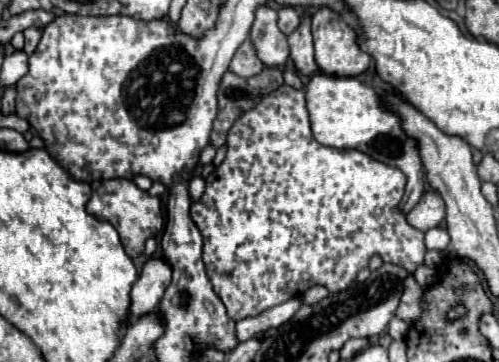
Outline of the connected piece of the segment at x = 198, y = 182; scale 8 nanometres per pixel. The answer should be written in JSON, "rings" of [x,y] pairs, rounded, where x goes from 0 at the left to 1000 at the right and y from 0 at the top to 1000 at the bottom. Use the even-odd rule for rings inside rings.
{"rings":[[[391,489],[391,494],[383,494],[383,506],[379,506],[379,539],[383,539],[383,561],[391,561],[403,539],[407,539],[407,528],[411,528],[411,500],[403,494],[403,489]]]}

